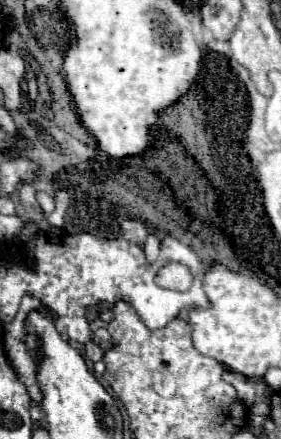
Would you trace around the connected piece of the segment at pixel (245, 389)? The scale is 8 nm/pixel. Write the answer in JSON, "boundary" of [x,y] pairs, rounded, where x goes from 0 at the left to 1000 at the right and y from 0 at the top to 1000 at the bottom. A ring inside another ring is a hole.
{"boundary":[[[801,843],[801,847],[794,847],[794,866],[815,870],[815,875],[843,888],[851,911],[858,911],[879,929],[893,929],[893,925],[907,920],[907,884],[900,884],[900,870],[893,870],[886,861]]]}

